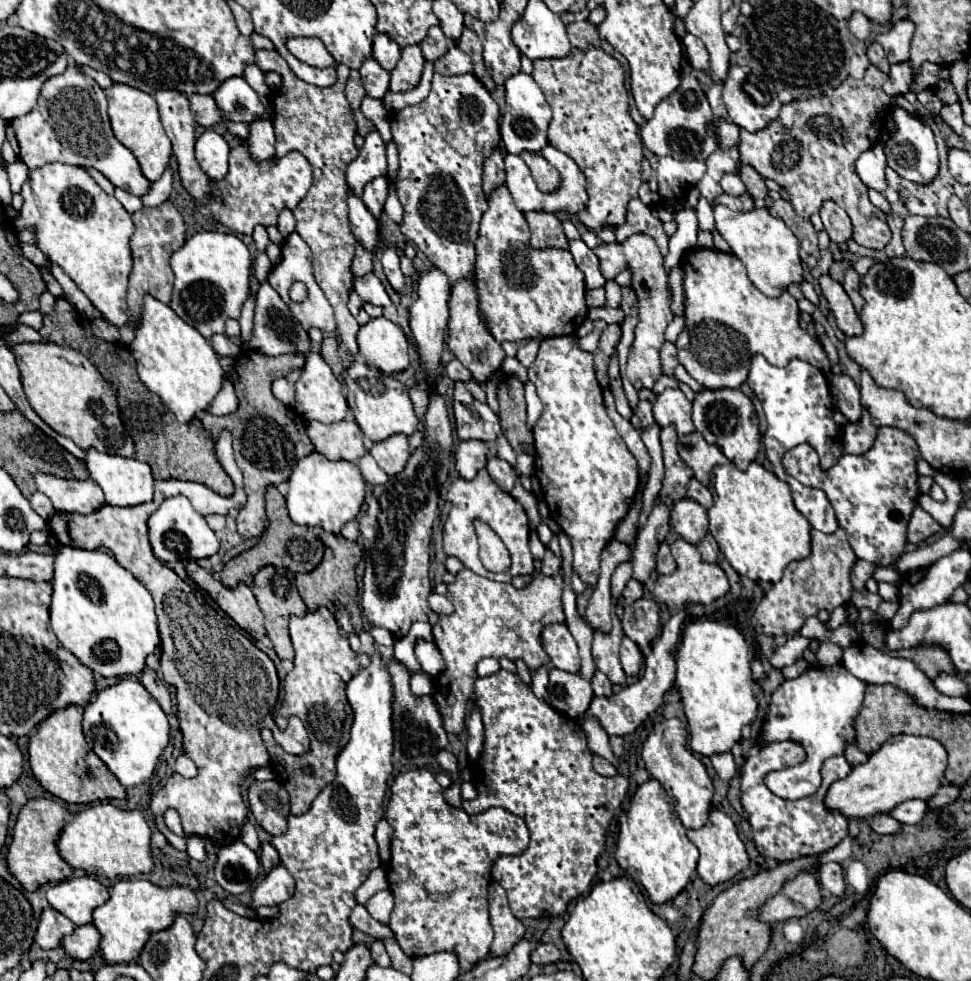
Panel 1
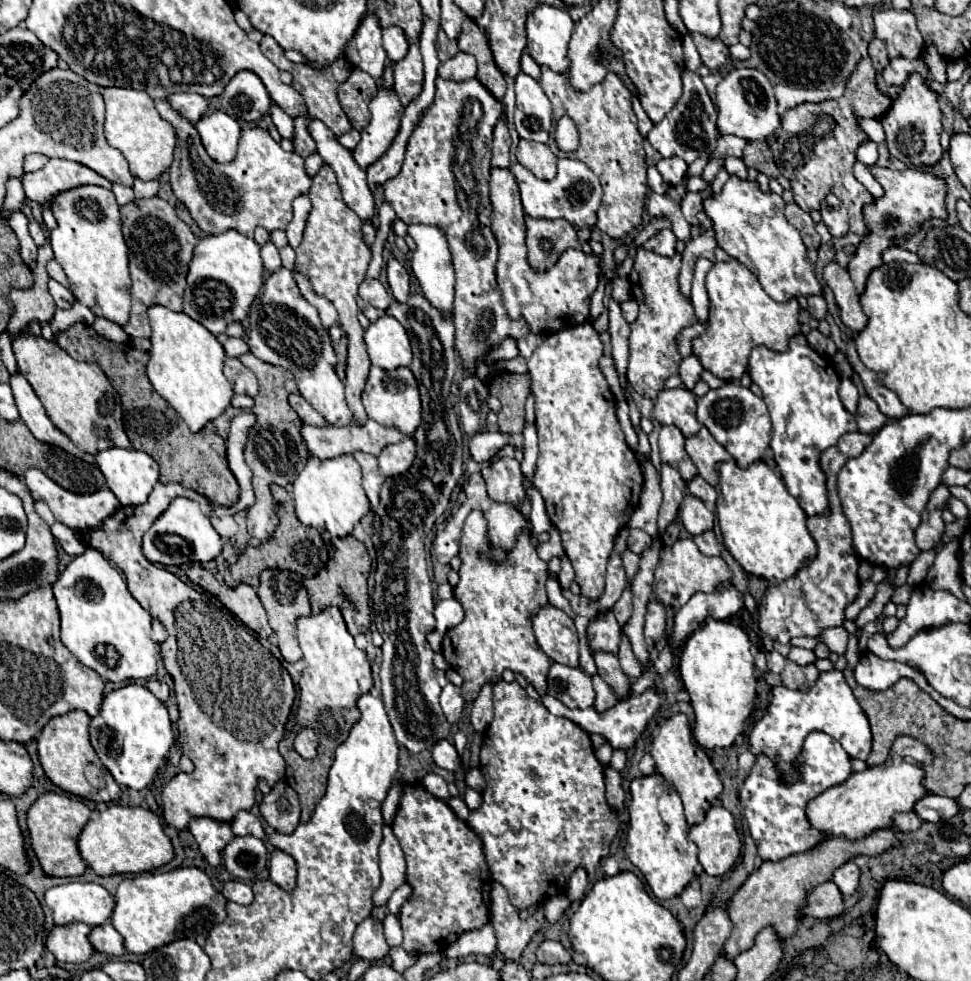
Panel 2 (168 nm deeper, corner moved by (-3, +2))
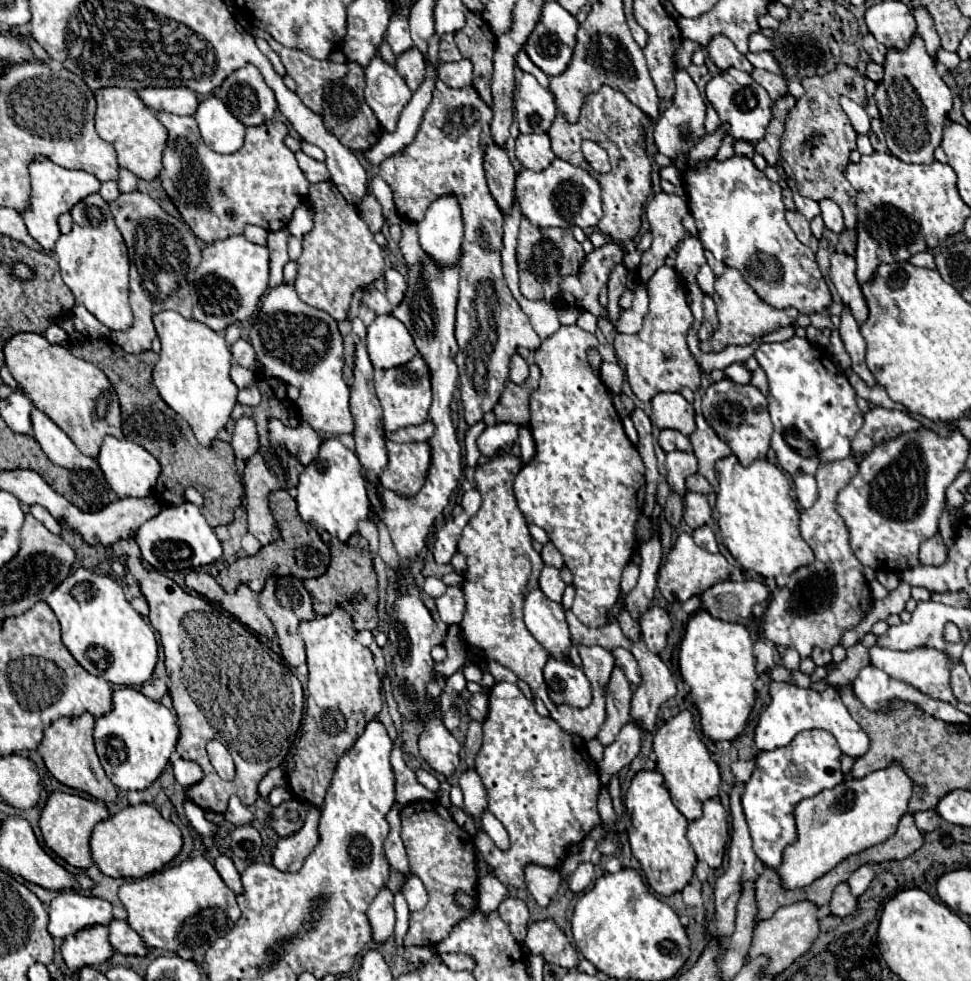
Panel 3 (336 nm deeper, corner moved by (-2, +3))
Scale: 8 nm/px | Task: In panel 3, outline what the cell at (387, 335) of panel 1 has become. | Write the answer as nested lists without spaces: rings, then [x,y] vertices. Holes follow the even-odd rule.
[[[381,315],[367,327],[367,351],[375,369],[391,369],[409,363],[417,349],[405,325],[393,315]]]

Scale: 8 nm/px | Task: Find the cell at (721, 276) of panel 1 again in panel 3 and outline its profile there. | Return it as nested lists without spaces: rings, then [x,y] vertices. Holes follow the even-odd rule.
[[[727,267],[727,271],[717,277],[715,281],[715,295],[713,295],[713,301],[717,305],[717,317],[719,317],[719,329],[713,333],[713,337],[705,343],[701,343],[701,351],[703,353],[717,353],[717,351],[723,351],[727,349],[729,345],[751,345],[755,339],[767,335],[767,333],[773,333],[781,327],[787,327],[791,323],[795,323],[799,311],[793,309],[793,307],[787,307],[787,309],[777,309],[769,303],[765,303],[757,293],[755,289],[743,279],[743,275],[733,269],[733,267]]]

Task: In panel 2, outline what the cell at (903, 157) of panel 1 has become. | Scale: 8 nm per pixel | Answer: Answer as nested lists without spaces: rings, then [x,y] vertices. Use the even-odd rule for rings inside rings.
[[[914,72],[908,76],[906,84],[892,100],[890,110],[880,120],[886,130],[886,144],[894,158],[902,160],[908,166],[934,166],[942,160],[940,134],[942,134],[942,110],[938,102],[938,94],[930,90],[928,82]]]

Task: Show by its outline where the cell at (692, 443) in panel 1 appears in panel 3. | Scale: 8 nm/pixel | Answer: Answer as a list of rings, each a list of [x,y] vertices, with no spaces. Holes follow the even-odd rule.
[[[697,413],[695,421],[697,421],[697,429],[689,437],[689,441],[693,445],[693,453],[699,463],[699,473],[717,489],[719,481],[717,481],[717,473],[715,473],[715,461],[731,455],[731,449],[725,441],[721,441],[715,435],[715,431],[707,425],[707,421],[703,419],[701,413]]]

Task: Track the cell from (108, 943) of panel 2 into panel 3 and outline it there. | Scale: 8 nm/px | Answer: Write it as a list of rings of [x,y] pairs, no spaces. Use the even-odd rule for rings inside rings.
[[[113,919],[109,923],[109,943],[117,953],[123,955],[147,955],[147,947],[141,943],[141,937],[119,919]]]

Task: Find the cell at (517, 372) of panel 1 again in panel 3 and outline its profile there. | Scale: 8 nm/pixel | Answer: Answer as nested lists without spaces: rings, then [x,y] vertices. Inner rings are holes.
[[[497,423],[497,425],[487,427],[477,439],[477,447],[481,455],[491,459],[499,453],[509,453],[511,445],[515,443],[519,435],[519,428],[520,426],[515,423]]]

